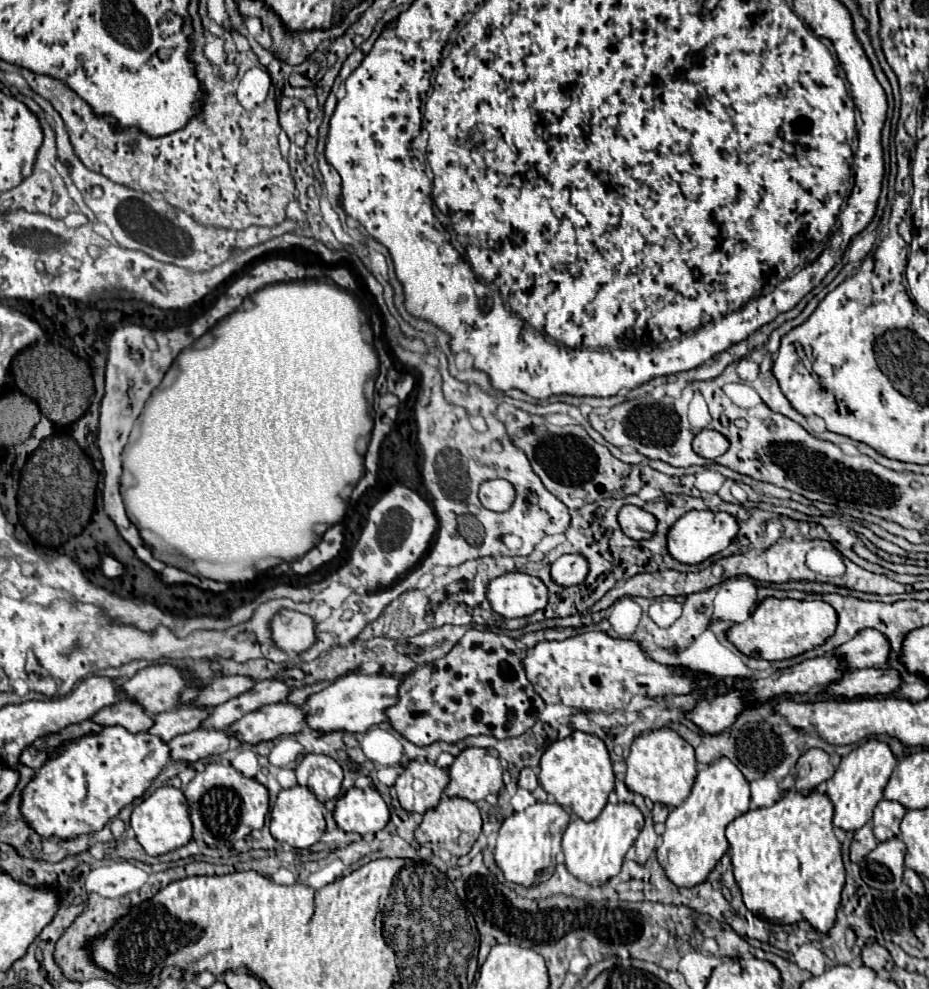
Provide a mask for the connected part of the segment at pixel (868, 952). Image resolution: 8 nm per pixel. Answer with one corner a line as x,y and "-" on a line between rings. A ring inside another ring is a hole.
871,944
863,948
863,964
869,966
875,972
881,972
891,962
891,954
887,954
887,948
879,944

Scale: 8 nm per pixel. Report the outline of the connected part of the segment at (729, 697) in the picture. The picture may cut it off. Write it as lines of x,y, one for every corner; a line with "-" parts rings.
729,692
715,700
703,700
687,714
687,718
691,718
703,732
719,734
729,728
743,710
741,696
743,694
739,692

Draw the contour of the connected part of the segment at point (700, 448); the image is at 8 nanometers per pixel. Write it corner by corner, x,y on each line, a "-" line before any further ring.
701,430
693,438
693,450
707,460
713,460
713,458
721,456
727,448
729,448
727,438
719,432
715,432
715,430

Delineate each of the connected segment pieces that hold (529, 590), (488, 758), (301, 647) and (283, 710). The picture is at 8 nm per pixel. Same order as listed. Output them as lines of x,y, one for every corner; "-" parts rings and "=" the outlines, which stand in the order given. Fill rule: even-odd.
507,572
489,582
487,600
499,616
521,618
531,616
547,604
547,588
535,576
=
465,748
449,768
447,796
477,802
487,794
497,794
503,786
503,768
485,748
=
279,610
271,618
271,638
283,652
305,652
315,642
315,620
295,610
=
277,702
261,706
259,710
245,714
241,720
233,722
227,732
241,742
257,744
263,740
273,740
277,736
291,736
307,726
307,712
301,706
289,702

